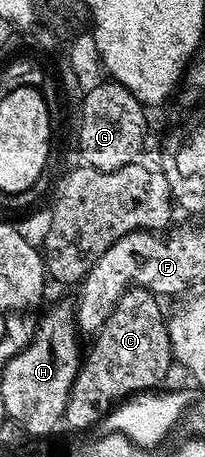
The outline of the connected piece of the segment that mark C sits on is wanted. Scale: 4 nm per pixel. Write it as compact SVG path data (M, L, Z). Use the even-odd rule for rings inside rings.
M128 287L127 292L115 302L113 313L103 322L103 328L94 336L91 352L86 352L69 401L65 405L63 423L74 432L99 422L120 401L143 392L154 392L159 382L173 368L171 342L167 328L168 316L163 315L160 296L149 289Z

